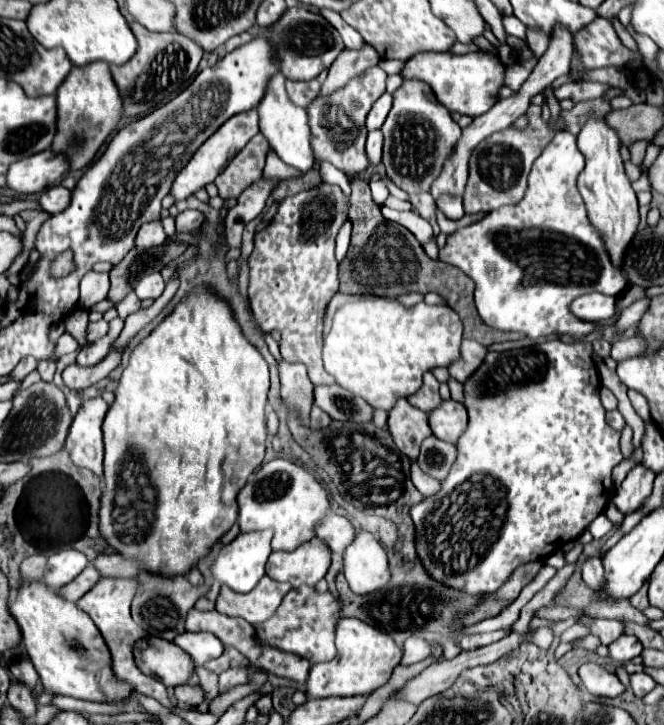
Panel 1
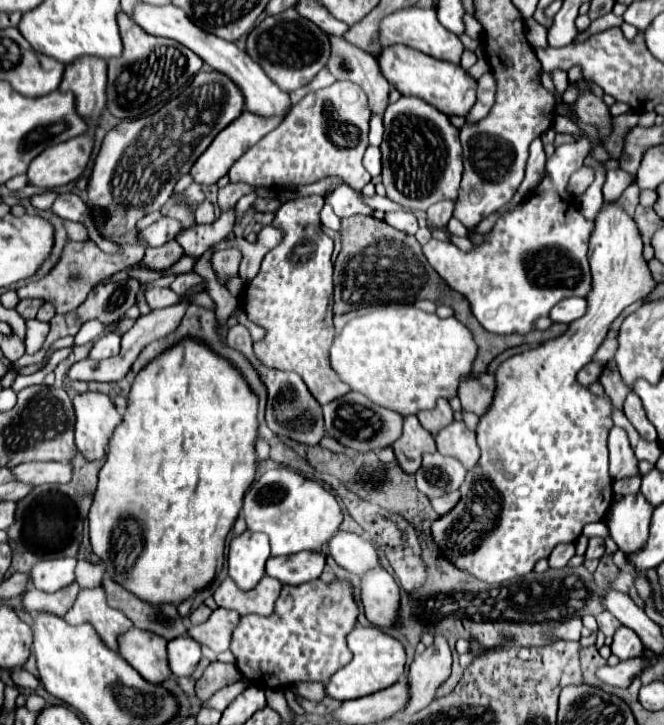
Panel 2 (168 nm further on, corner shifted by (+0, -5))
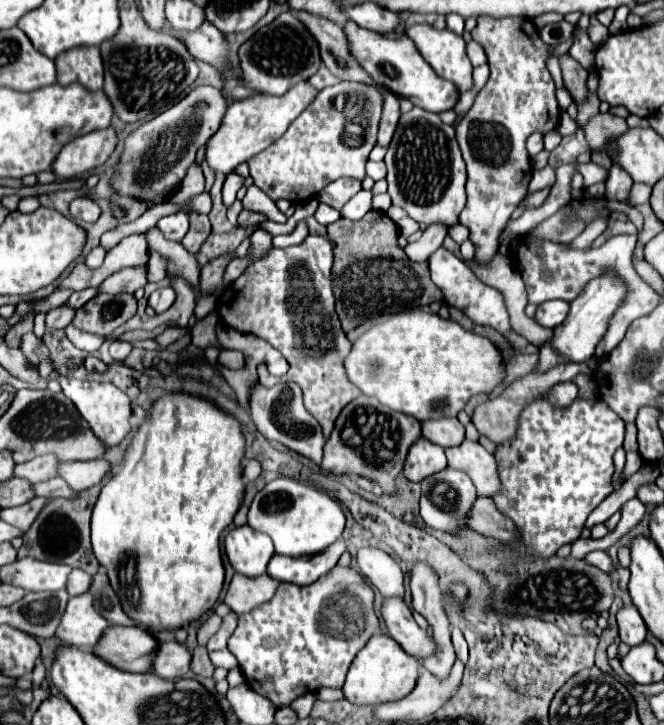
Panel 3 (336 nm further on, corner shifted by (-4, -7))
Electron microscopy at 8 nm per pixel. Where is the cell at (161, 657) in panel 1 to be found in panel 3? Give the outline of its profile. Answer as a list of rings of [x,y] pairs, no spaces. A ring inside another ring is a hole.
[[[111,626],[103,640],[93,648],[109,664],[127,672],[151,672],[157,654],[157,638],[137,626]]]

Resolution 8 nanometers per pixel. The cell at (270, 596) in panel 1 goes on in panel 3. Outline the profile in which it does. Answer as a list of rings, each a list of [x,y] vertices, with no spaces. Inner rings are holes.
[[[235,574],[229,588],[227,588],[227,594],[225,594],[225,604],[235,612],[235,614],[247,614],[251,612],[253,608],[269,602],[277,588],[279,588],[279,580],[263,574],[255,580],[251,578],[245,578],[245,576],[239,576]]]

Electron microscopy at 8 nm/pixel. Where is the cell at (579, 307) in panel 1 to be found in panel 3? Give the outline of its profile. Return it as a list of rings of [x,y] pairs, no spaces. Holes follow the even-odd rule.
[[[549,300],[547,304],[539,304],[535,320],[541,326],[555,328],[555,326],[563,324],[567,316],[569,316],[569,304],[565,300]]]

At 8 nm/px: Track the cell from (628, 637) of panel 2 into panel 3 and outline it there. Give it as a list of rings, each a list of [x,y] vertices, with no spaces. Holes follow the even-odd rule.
[[[627,604],[617,612],[617,624],[619,624],[619,638],[627,646],[639,646],[645,642],[647,626],[643,624],[639,612],[635,612],[633,604]]]

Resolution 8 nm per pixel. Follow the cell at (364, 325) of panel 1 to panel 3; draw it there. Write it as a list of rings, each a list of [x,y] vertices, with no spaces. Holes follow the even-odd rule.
[[[421,308],[387,314],[383,322],[361,334],[353,342],[353,348],[345,358],[345,370],[349,380],[363,394],[375,396],[381,404],[389,406],[391,410],[409,414],[419,422],[427,418],[457,416],[473,394],[491,392],[505,376],[503,360],[499,360],[499,352],[491,344],[491,340],[465,330],[453,320],[443,320],[437,314],[425,312]]]

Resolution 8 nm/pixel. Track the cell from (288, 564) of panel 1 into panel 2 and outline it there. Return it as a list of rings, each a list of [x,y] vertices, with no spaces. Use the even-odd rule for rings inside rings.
[[[297,552],[291,556],[277,556],[277,558],[271,556],[267,560],[265,572],[267,576],[281,580],[283,584],[299,586],[319,578],[323,568],[325,568],[323,552]]]

